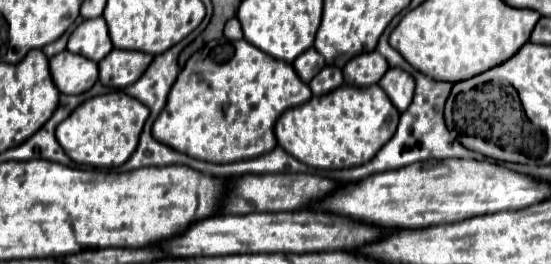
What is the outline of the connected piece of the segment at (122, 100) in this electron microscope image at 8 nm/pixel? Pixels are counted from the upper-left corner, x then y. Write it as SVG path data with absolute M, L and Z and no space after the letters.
M122 90L108 92L84 100L58 128L56 138L64 152L78 164L92 168L112 168L124 164L138 146L142 126L148 118L148 108Z

